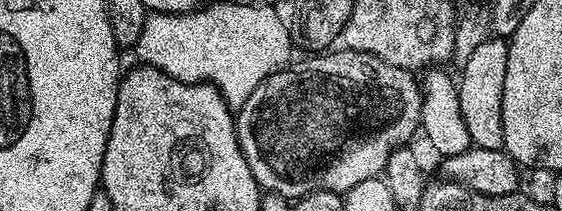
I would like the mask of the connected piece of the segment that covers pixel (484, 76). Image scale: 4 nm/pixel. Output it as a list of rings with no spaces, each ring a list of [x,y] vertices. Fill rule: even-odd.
[[[489,37],[461,65],[458,76],[458,100],[461,115],[474,146],[502,150],[504,125],[501,121],[501,97],[504,96],[505,72],[508,65],[508,42],[501,37]]]

